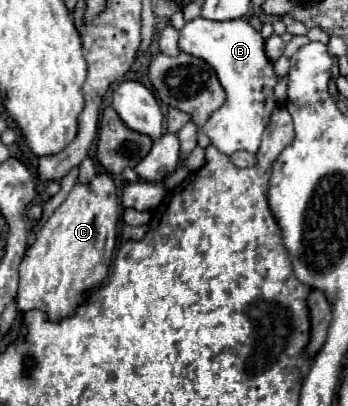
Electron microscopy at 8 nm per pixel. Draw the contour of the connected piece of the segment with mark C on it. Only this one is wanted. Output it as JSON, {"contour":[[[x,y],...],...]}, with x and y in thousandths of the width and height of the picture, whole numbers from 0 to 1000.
{"contour":[[[284,424],[256,453],[216,453],[193,493],[106,576],[101,601],[72,621],[55,655],[55,764],[78,768],[112,759],[141,773],[141,788],[204,778],[239,744],[233,719],[273,714],[307,685],[336,601],[342,542],[345,500],[319,429]]]}

